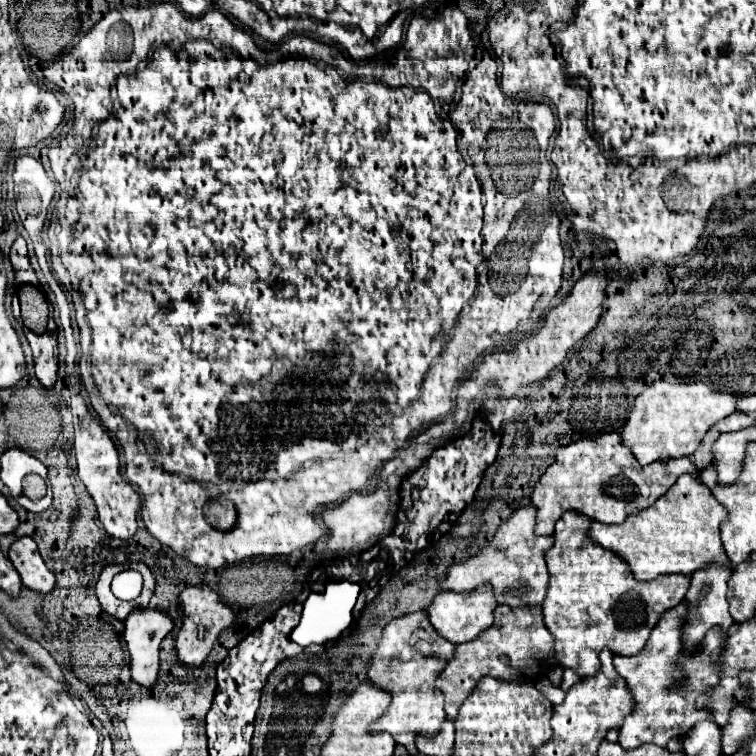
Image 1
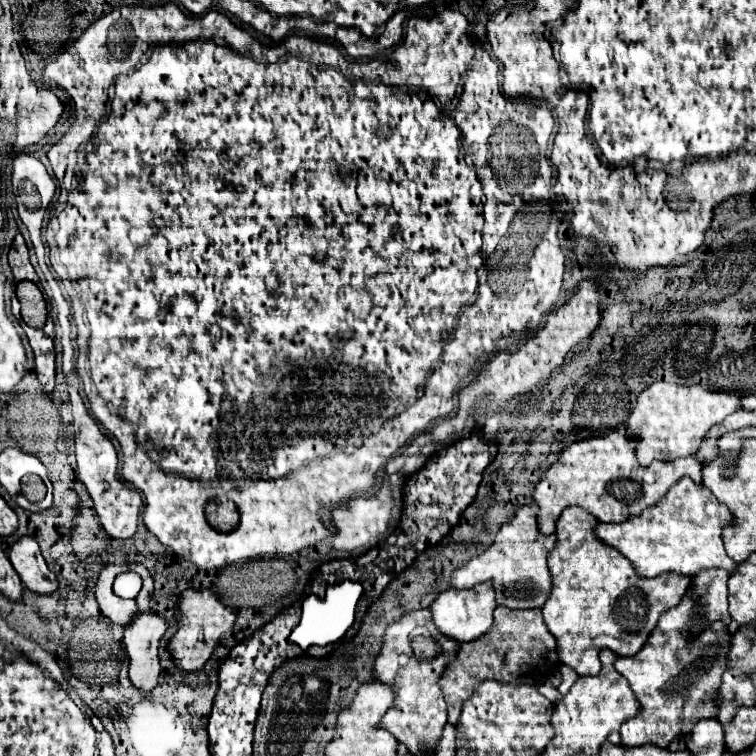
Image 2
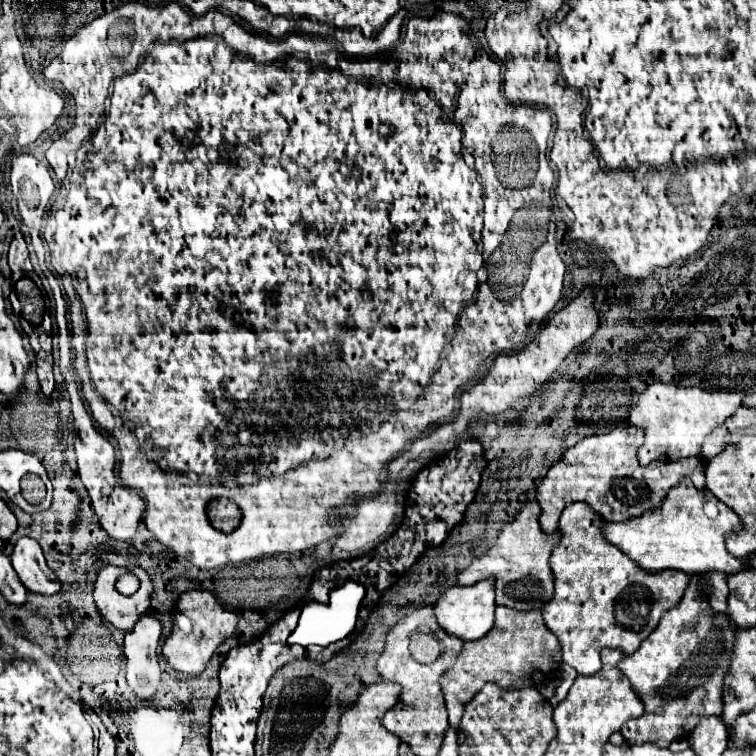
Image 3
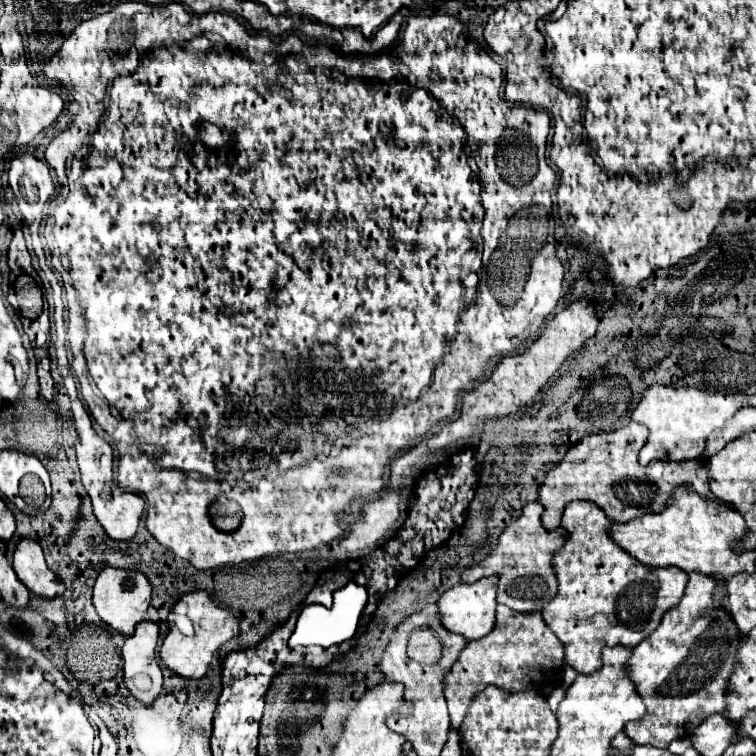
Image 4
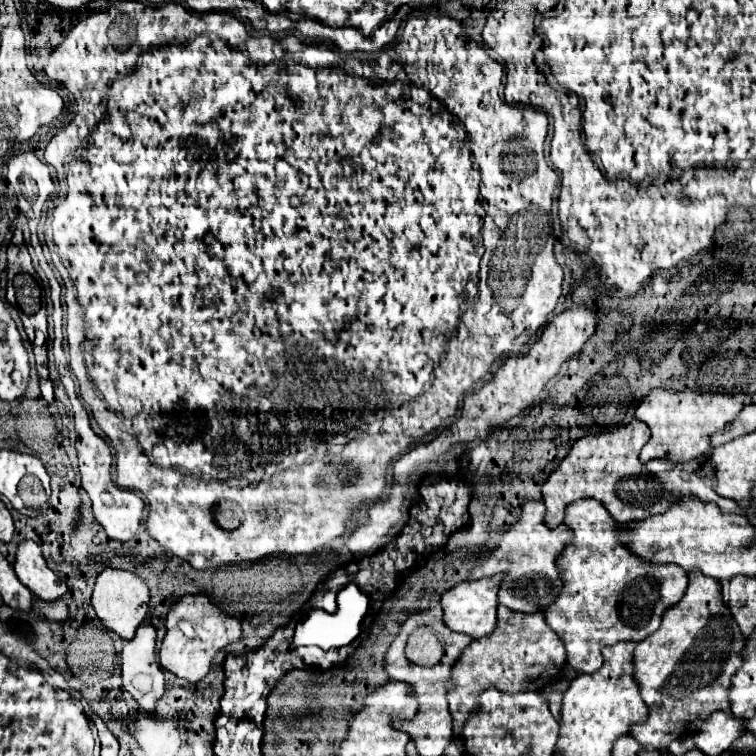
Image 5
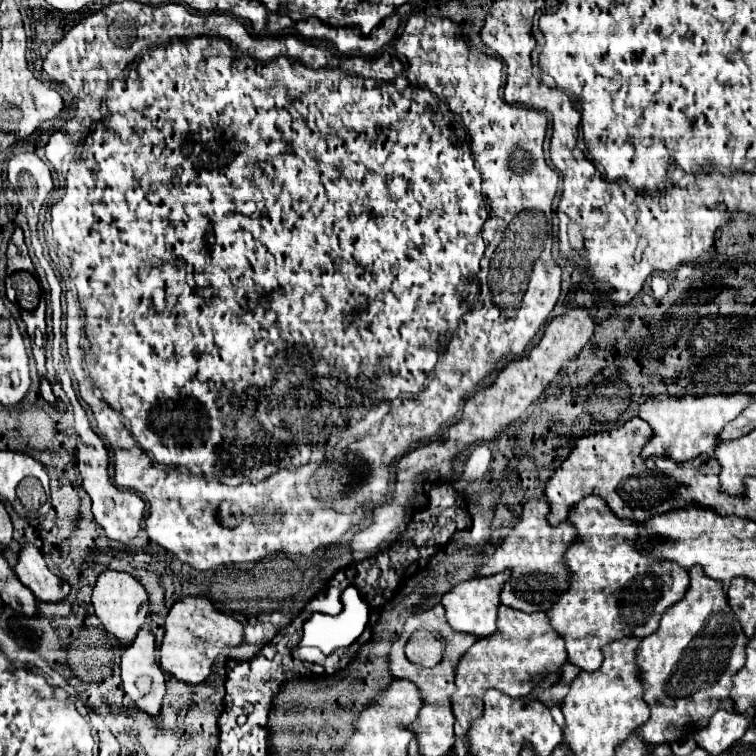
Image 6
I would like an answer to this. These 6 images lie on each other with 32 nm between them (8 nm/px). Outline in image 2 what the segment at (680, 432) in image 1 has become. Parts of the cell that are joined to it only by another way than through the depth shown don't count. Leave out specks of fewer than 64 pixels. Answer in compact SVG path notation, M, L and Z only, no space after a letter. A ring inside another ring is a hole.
M654 382L652 386L648 386L642 394L638 394L636 406L630 412L628 424L626 424L626 434L630 440L636 442L636 458L642 466L648 466L654 460L676 460L682 456L694 456L700 448L702 438L706 436L706 432L714 426L720 424L728 414L736 412L740 404L740 394L736 392L712 392L702 384L668 384L668 382ZM714 396L714 398L712 398ZM702 398L708 400L716 400L714 404L702 404Z

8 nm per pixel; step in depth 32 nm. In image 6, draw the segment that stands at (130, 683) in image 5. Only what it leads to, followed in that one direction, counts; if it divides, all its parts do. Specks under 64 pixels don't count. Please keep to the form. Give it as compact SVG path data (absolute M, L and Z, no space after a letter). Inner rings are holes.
M138 630L134 642L130 642L122 652L122 686L126 694L136 702L138 710L152 716L152 720L160 722L160 704L166 692L166 678L162 668L156 662L156 644L152 630Z

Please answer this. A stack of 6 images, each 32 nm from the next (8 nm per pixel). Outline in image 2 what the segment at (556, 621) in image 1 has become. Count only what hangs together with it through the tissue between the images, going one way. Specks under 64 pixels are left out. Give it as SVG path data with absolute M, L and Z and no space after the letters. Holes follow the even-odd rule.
M566 508L556 522L556 546L548 554L552 574L552 590L542 606L544 622L556 638L558 660L580 676L594 676L600 668L598 654L602 648L618 652L618 656L634 656L656 628L658 618L668 608L680 604L690 576L656 576L656 580L640 580L634 568L592 536L592 526L598 524L582 508Z

